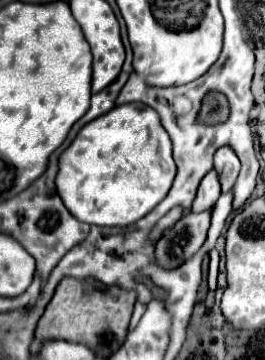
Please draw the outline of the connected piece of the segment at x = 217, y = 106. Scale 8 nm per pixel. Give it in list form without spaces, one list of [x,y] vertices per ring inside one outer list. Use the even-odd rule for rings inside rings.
[[[215,91],[215,93],[207,93],[201,101],[201,109],[199,109],[199,121],[203,125],[219,125],[225,123],[229,119],[229,99]]]

